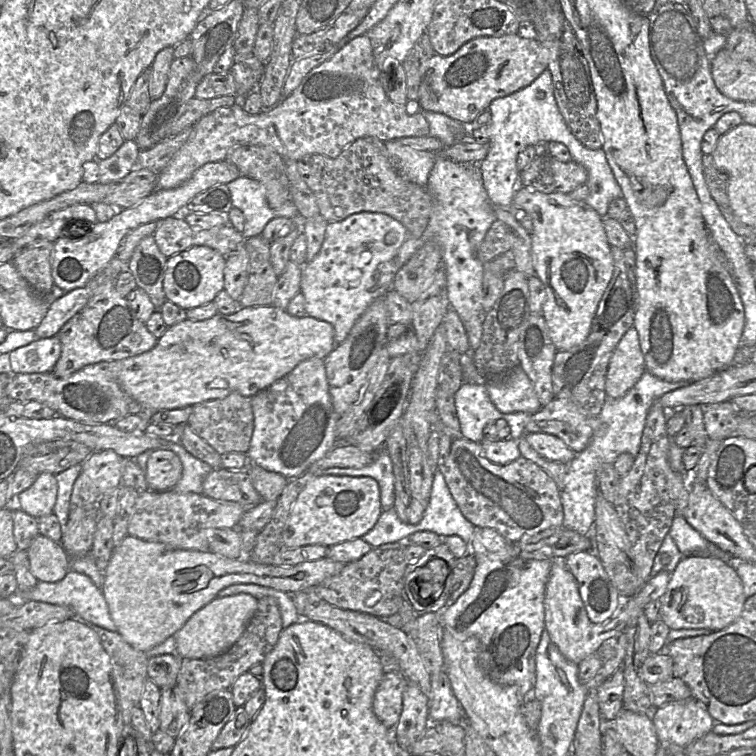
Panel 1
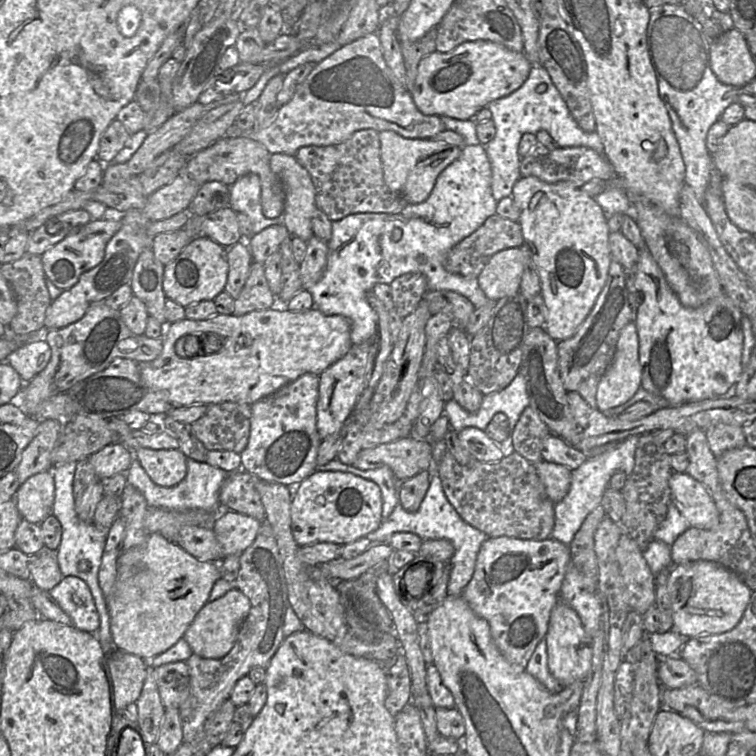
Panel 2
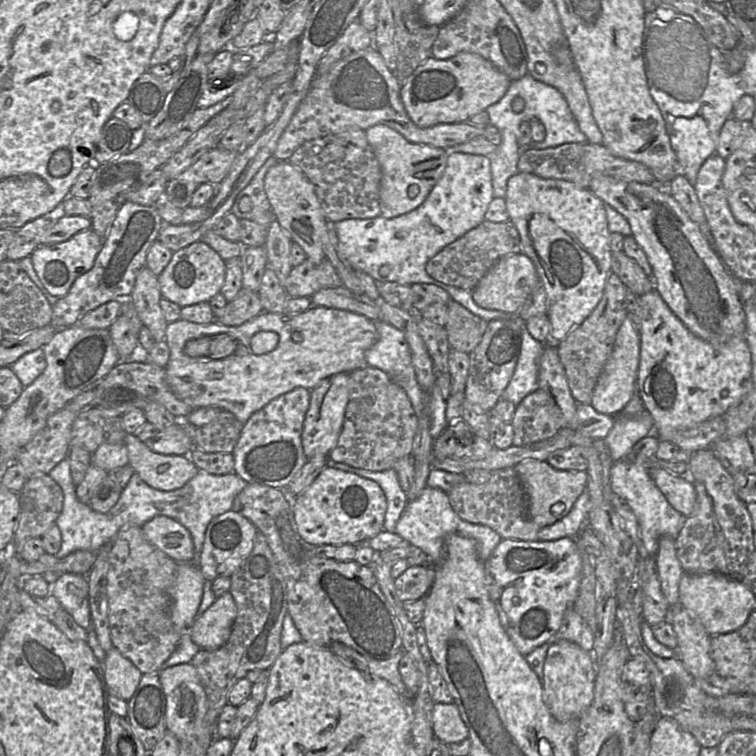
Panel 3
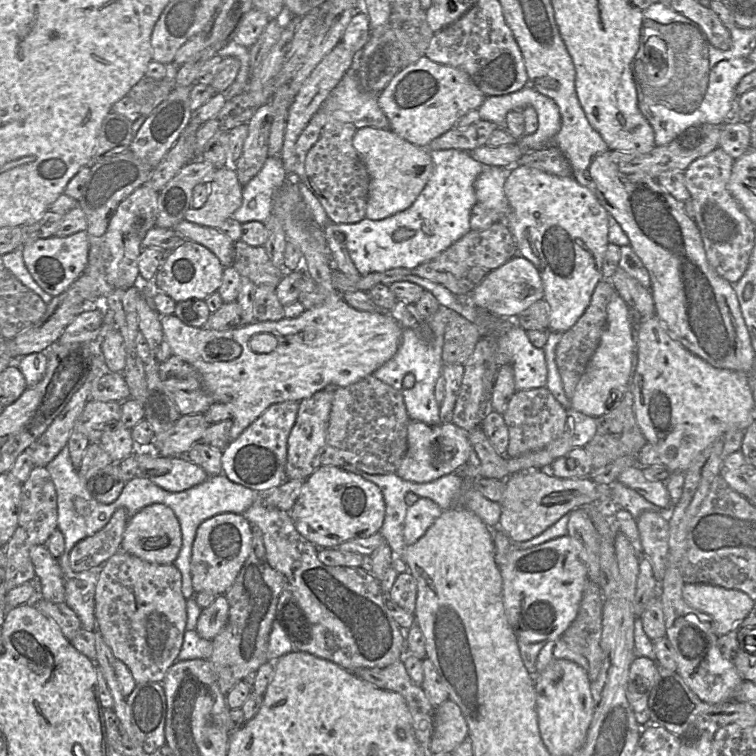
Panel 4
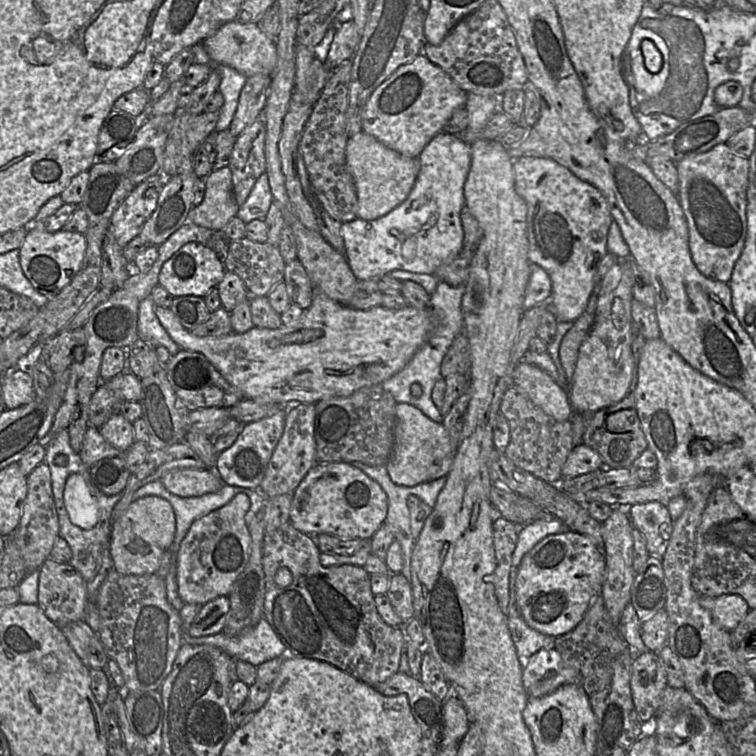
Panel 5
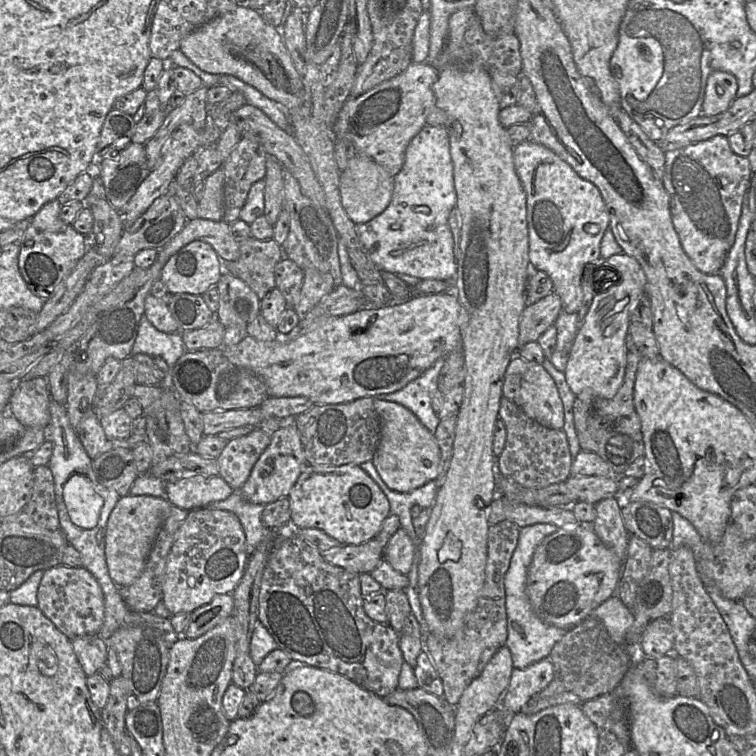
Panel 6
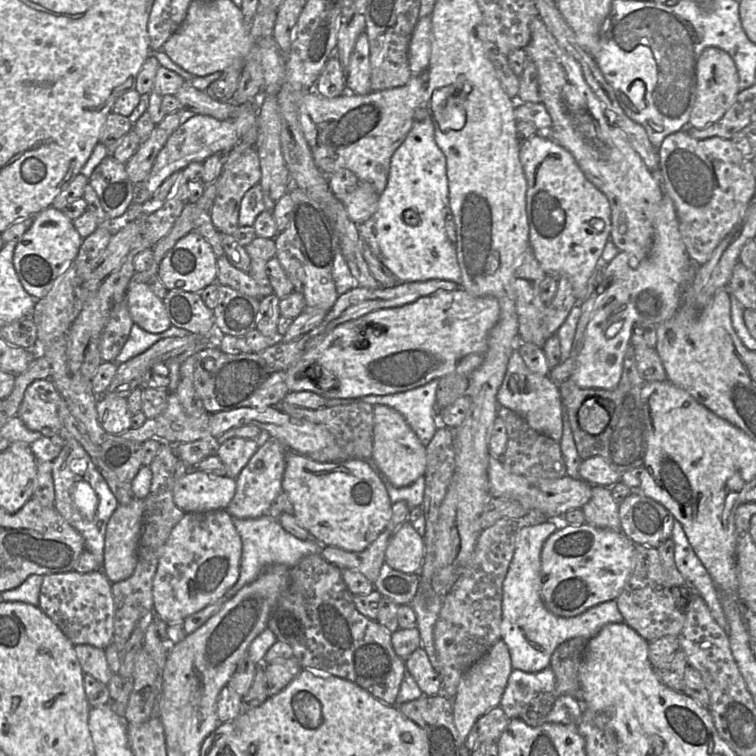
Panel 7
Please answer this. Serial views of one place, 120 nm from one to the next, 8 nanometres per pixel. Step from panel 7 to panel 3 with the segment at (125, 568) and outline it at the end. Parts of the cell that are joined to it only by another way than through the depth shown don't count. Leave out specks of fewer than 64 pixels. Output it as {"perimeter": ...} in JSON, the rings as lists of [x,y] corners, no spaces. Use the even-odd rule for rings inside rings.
{"perimeter":[[[156,516],[141,528],[150,543],[177,563],[192,563],[194,560],[191,533],[175,519]]]}

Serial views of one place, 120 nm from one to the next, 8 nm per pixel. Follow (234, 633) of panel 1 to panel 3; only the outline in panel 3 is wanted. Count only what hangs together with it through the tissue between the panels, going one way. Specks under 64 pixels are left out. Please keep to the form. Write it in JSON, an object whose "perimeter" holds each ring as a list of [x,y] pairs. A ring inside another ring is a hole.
{"perimeter":[[[226,592],[196,618],[190,634],[193,642],[203,650],[216,650],[226,644],[237,616],[233,596]]]}

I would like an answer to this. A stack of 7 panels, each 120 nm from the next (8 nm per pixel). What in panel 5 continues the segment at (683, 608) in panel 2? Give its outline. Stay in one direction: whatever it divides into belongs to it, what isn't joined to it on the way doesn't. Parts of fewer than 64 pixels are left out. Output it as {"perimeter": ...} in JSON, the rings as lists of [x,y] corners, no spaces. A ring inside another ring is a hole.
{"perimeter":[[[736,594],[718,597],[700,595],[699,603],[711,613],[718,626],[728,632],[733,631],[750,610],[747,602]]]}

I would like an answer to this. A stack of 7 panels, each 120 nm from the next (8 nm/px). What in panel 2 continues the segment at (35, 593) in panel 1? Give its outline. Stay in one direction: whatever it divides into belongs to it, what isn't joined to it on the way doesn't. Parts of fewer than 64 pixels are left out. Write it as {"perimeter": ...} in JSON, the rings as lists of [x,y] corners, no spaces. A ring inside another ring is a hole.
{"perimeter":[[[76,576],[63,577],[49,593],[69,615],[72,625],[85,632],[97,632],[100,617],[91,590],[84,580]]]}

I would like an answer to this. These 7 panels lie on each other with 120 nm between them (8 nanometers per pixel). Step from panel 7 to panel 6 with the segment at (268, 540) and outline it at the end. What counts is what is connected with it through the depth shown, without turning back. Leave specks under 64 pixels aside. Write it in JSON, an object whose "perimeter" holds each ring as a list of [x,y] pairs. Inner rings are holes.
{"perimeter":[[[234,490],[226,499],[213,502],[207,506],[207,508],[232,512],[238,517],[245,533],[248,556],[254,552],[259,543],[264,539],[280,533],[280,530],[272,531],[262,523],[261,516],[264,507],[265,505],[263,504],[248,502],[238,490]]]}

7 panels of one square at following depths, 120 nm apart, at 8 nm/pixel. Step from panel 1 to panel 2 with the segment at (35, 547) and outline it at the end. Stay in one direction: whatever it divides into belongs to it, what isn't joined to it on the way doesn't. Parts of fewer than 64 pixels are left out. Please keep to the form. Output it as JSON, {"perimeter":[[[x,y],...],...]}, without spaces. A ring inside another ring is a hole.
{"perimeter":[[[44,546],[35,555],[37,558],[29,566],[30,581],[40,589],[50,591],[63,578],[56,552]]]}

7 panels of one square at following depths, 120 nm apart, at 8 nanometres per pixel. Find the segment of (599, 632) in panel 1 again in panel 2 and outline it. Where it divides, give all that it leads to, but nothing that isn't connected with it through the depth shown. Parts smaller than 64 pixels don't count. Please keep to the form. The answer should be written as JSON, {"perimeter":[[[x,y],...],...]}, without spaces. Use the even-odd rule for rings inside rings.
{"perimeter":[[[559,600],[551,612],[546,634],[548,668],[553,677],[565,688],[577,680],[585,680],[591,668],[593,639],[589,636],[577,612]]]}

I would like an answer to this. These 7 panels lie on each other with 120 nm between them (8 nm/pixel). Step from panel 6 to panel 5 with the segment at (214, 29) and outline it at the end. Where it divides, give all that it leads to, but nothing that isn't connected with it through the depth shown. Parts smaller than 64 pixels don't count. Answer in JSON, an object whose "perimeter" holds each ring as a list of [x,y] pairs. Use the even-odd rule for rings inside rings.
{"perimeter":[[[238,19],[227,22],[204,39],[202,45],[211,59],[211,63],[230,66],[247,78],[259,73],[272,75],[276,68],[275,40],[269,38],[258,24],[242,23]]]}

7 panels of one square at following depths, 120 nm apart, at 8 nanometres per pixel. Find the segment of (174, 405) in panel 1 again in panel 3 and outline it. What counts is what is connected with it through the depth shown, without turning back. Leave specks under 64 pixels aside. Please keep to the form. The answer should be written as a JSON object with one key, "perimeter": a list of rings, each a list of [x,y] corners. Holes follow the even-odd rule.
{"perimeter":[[[311,306],[309,309],[307,309],[304,312],[300,313],[289,313],[287,311],[282,313],[272,313],[272,312],[261,312],[259,315],[257,315],[255,318],[239,325],[239,326],[226,326],[223,325],[216,320],[212,321],[209,324],[198,324],[194,322],[190,322],[184,319],[179,319],[174,322],[170,322],[167,324],[166,332],[165,332],[165,340],[168,344],[168,347],[170,349],[170,357],[167,365],[165,366],[166,369],[166,377],[167,382],[170,388],[173,390],[173,392],[184,402],[186,402],[188,405],[190,405],[193,409],[199,408],[199,407],[219,407],[223,410],[228,410],[231,413],[233,413],[239,421],[241,421],[243,424],[245,424],[248,419],[251,417],[252,414],[262,409],[264,406],[266,406],[269,402],[271,402],[273,399],[292,391],[293,389],[297,387],[304,387],[309,390],[312,390],[315,388],[323,379],[330,377],[334,374],[341,373],[341,372],[353,372],[355,370],[358,370],[366,365],[365,356],[366,352],[371,348],[371,346],[376,342],[377,340],[377,331],[374,324],[374,321],[368,319],[367,317],[350,312],[347,310],[339,310],[336,308],[327,308],[327,307],[321,307],[321,306]],[[259,331],[273,331],[276,332],[279,336],[279,343],[277,347],[272,350],[271,352],[268,352],[266,354],[262,355],[256,355],[252,352],[252,349],[250,347],[251,339]],[[225,333],[229,335],[231,338],[234,339],[231,343],[228,343],[228,347],[224,348],[223,350],[219,351],[218,353],[213,353],[209,355],[203,355],[203,356],[189,356],[185,353],[185,346],[186,344],[191,340],[200,339],[202,337],[208,337],[206,339],[206,342],[212,341],[212,344],[214,346],[213,340],[219,340],[216,335]],[[294,333],[301,333],[302,335],[302,341],[299,343],[296,343],[292,340],[292,335]],[[233,346],[235,346],[235,351],[228,355],[225,358],[217,359],[222,354],[225,354],[228,352]]]}

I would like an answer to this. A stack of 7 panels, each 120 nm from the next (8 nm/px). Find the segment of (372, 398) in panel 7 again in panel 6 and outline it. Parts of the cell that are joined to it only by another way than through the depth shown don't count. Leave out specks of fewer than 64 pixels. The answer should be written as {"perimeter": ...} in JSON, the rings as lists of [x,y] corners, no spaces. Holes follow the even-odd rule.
{"perimeter":[[[446,356],[437,359],[432,366],[402,389],[373,398],[401,404],[409,409],[423,426],[434,434],[440,418],[432,408],[432,397],[438,389],[438,376],[444,365],[445,358]]]}

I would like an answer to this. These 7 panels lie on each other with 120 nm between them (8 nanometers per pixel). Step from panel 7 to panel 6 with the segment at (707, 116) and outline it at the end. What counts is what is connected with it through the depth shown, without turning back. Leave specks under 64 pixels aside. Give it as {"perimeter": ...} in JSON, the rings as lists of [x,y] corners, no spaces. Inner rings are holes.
{"perimeter":[[[714,70],[707,79],[702,104],[704,116],[715,116],[725,112],[736,97],[737,79],[729,72]]]}

